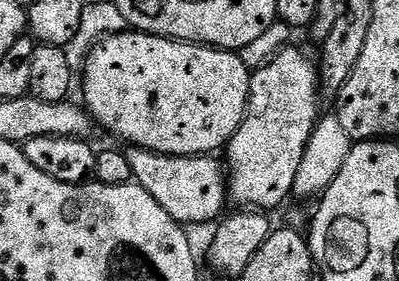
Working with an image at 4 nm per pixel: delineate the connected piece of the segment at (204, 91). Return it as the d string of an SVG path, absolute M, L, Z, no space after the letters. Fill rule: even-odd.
M133 29L125 33L107 35L91 51L84 66L80 71L80 87L82 83L82 95L86 98L85 110L91 120L98 123L106 131L111 131L118 139L123 139L130 147L143 147L149 151L155 151L161 155L214 155L221 152L229 143L231 137L240 129L240 125L246 116L246 106L250 104L250 77L251 68L244 65L241 54L224 51L216 47L207 47L200 43L184 43L176 39L163 39L161 35L148 35Z

